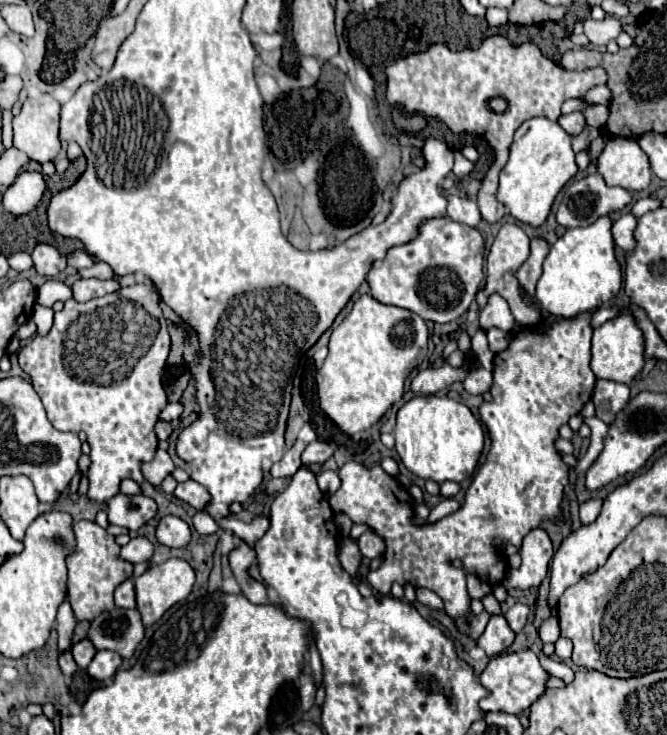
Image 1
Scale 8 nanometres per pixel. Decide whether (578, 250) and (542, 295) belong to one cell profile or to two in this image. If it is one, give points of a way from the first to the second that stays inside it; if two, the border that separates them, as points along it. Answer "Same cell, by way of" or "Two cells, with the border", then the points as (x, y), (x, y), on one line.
Same cell, by way of (556, 280), (550, 296)

